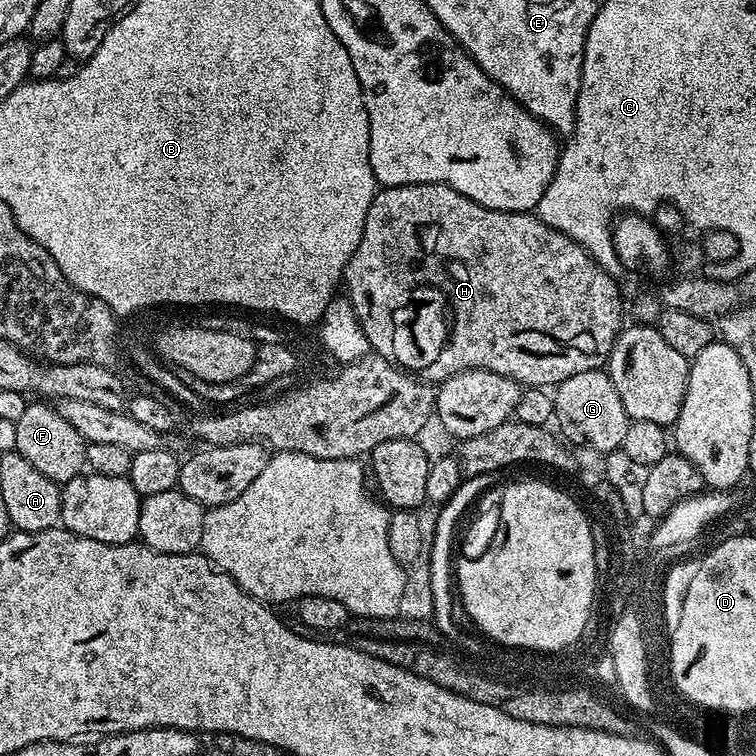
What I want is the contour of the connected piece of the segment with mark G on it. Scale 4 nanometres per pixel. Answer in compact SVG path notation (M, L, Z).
M607 371L583 372L566 378L555 385L554 399L555 423L560 423L559 431L573 445L593 447L601 454L620 448L622 438L626 438L630 421L626 406L622 406L622 398L618 398L618 390L614 390L614 382L609 378Z

